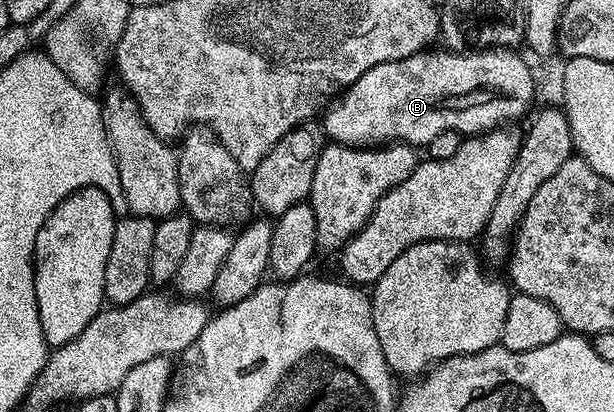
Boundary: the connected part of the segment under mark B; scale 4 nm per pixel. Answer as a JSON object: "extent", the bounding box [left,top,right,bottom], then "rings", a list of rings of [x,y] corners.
{"extent":[322,47,535,147],"rings":[[[439,47],[436,53],[431,52],[414,53],[405,59],[381,63],[377,67],[365,71],[365,75],[361,75],[361,79],[354,81],[348,89],[343,90],[326,106],[322,117],[324,116],[323,129],[331,136],[328,138],[336,145],[353,145],[356,147],[379,147],[384,143],[406,143],[412,147],[425,147],[436,135],[441,135],[441,131],[457,131],[464,135],[482,135],[491,129],[506,126],[508,123],[515,123],[518,117],[525,116],[524,118],[526,118],[528,116],[527,108],[530,107],[531,100],[535,97],[535,77],[531,74],[530,67],[515,54],[517,52],[514,48],[486,47],[480,48],[478,51],[450,52],[446,48]]]}

